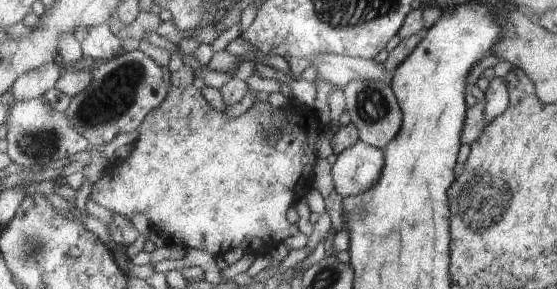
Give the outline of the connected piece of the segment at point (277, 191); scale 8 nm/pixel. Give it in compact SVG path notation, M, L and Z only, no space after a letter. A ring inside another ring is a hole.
M194 84L187 88L173 85L161 106L151 112L141 123L138 139L133 143L128 158L121 166L112 166L100 175L100 179L92 186L90 198L97 204L127 219L130 219L136 212L143 213L149 220L150 228L161 234L166 244L169 245L179 245L185 249L189 246L209 251L216 256L221 256L233 248L242 248L247 253L252 253L254 250L259 250L260 254L270 252L283 240L287 240L289 236L299 234L299 226L297 223L291 224L287 220L287 212L300 196L304 196L312 189L313 168L315 168L318 159L317 140L321 138L321 132L325 127L320 118L311 116L311 112L303 114L303 124L301 124L301 114L297 110L292 110L291 107L275 107L265 101L256 101L248 111L233 118L227 116L225 111L217 110L212 104L209 104L202 90ZM269 131L280 131L280 137L278 139L268 137Z

